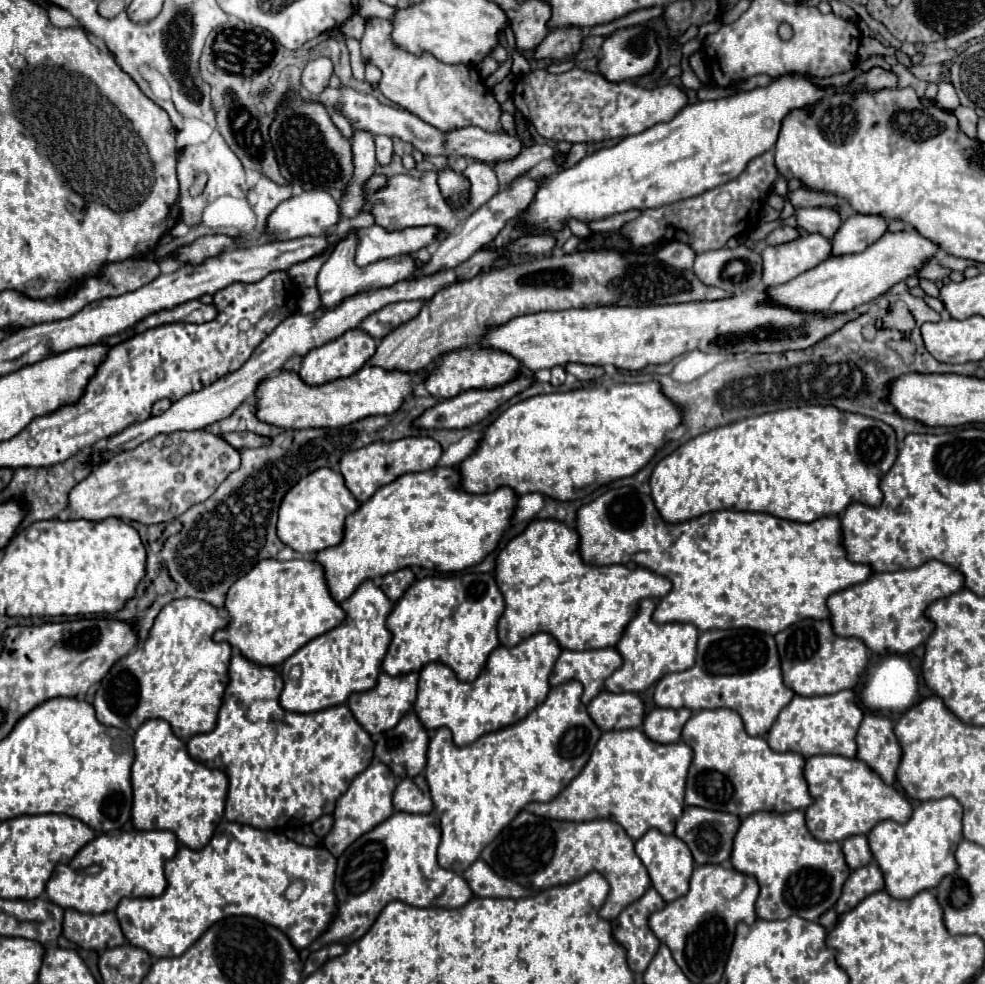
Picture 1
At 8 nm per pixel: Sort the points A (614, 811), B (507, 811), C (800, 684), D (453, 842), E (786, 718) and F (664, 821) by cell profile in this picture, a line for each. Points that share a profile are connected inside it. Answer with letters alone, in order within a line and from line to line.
A F
B D
C
E

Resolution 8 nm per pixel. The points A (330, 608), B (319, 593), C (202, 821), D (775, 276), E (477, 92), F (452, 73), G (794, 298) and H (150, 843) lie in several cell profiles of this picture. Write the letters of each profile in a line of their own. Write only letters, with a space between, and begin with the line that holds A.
A B
C
D
E F
G
H

